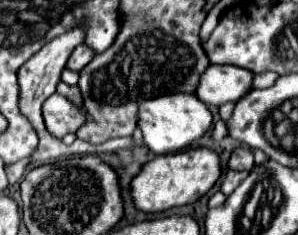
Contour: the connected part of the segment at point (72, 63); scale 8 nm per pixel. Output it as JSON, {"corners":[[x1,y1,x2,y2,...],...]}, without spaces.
{"corners":[[80,44,80,46,76,46,76,50,70,54,70,58,68,58,68,62,66,62,66,68,70,68,70,70,82,70,92,58,94,58,94,52,92,52,86,44]]}

